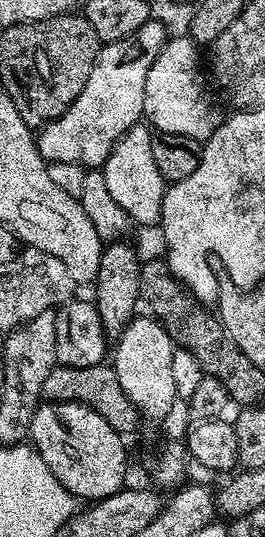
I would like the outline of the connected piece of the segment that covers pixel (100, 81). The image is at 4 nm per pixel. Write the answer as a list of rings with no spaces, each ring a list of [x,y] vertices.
[[[151,20],[131,36],[102,45],[83,92],[79,92],[63,116],[40,127],[36,135],[37,147],[46,163],[74,162],[86,168],[104,167],[117,141],[142,121],[147,72],[151,72],[151,64],[155,64],[166,41],[164,24]]]

